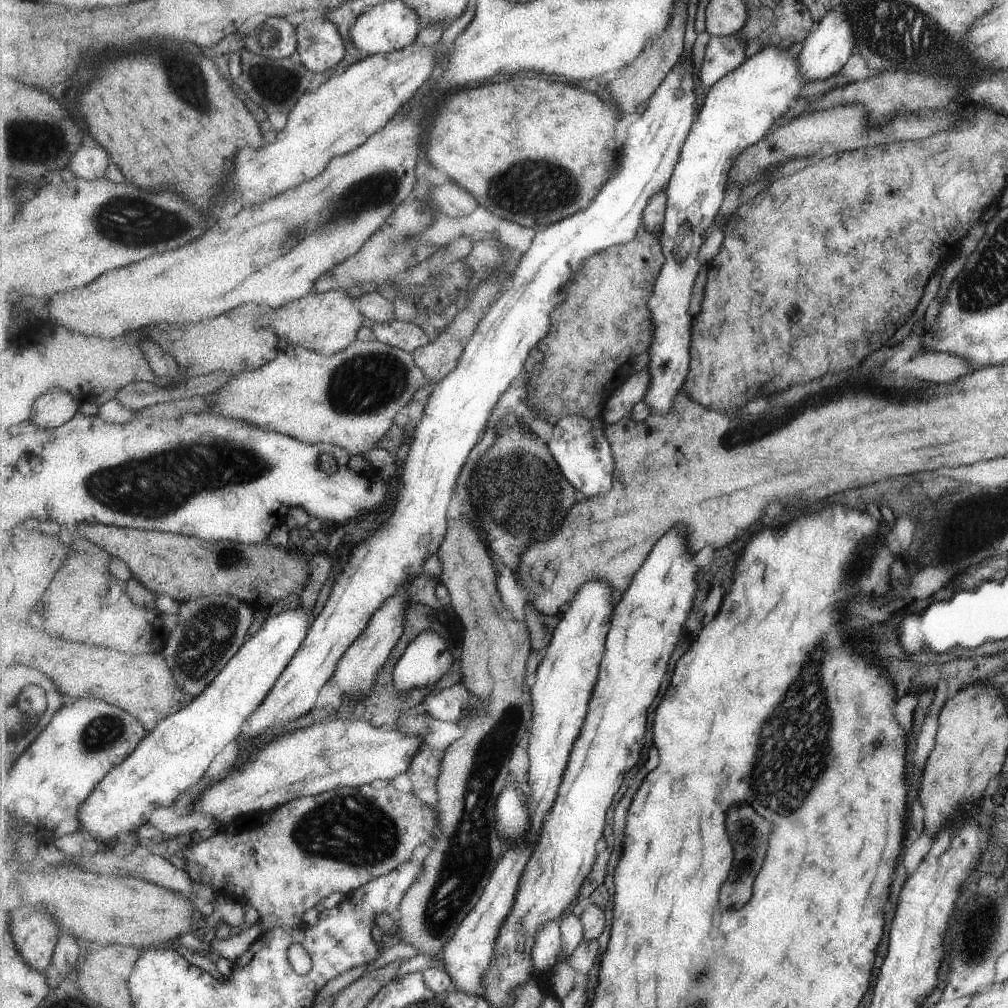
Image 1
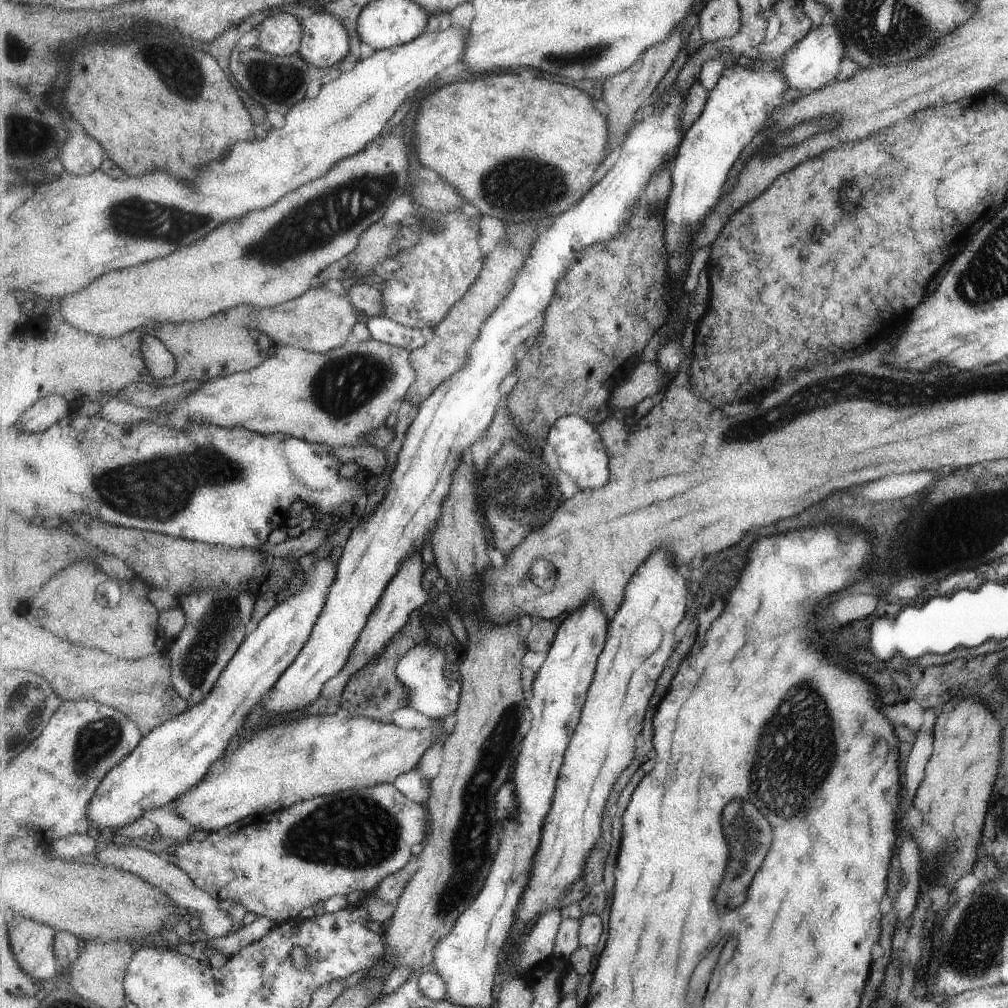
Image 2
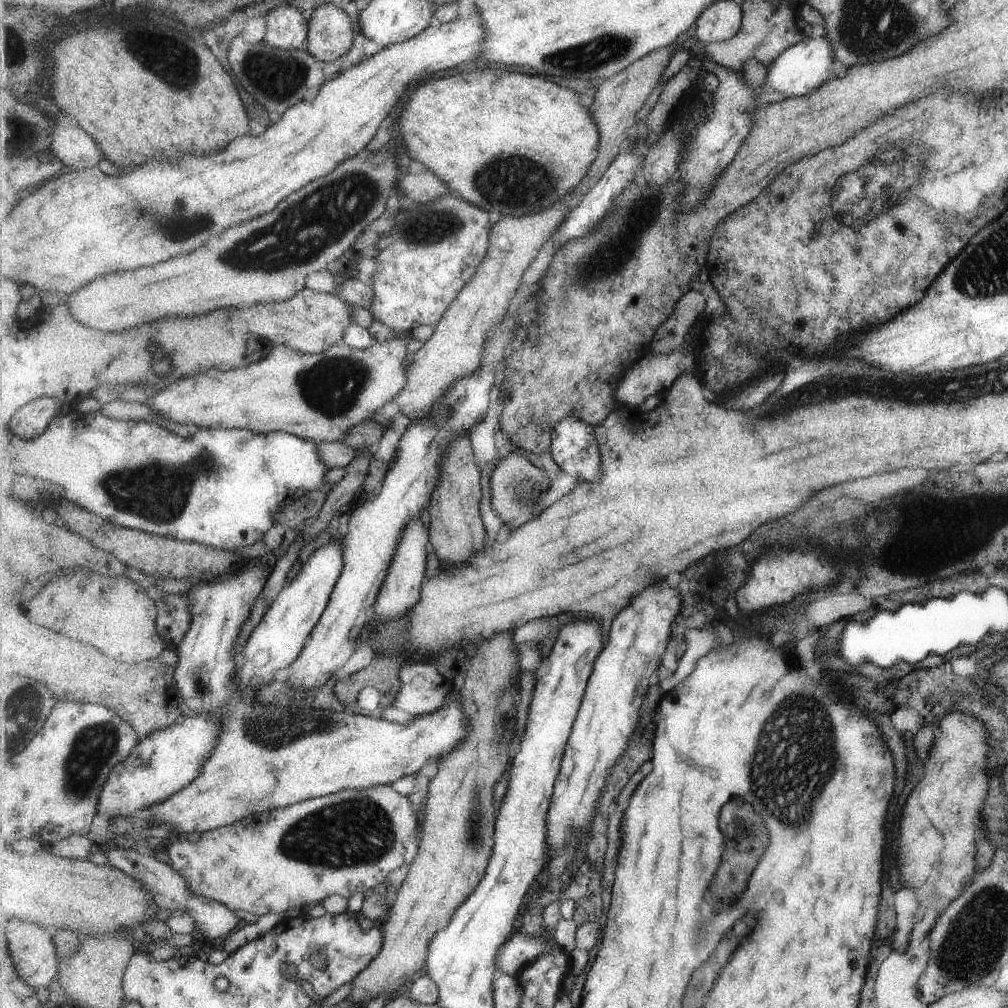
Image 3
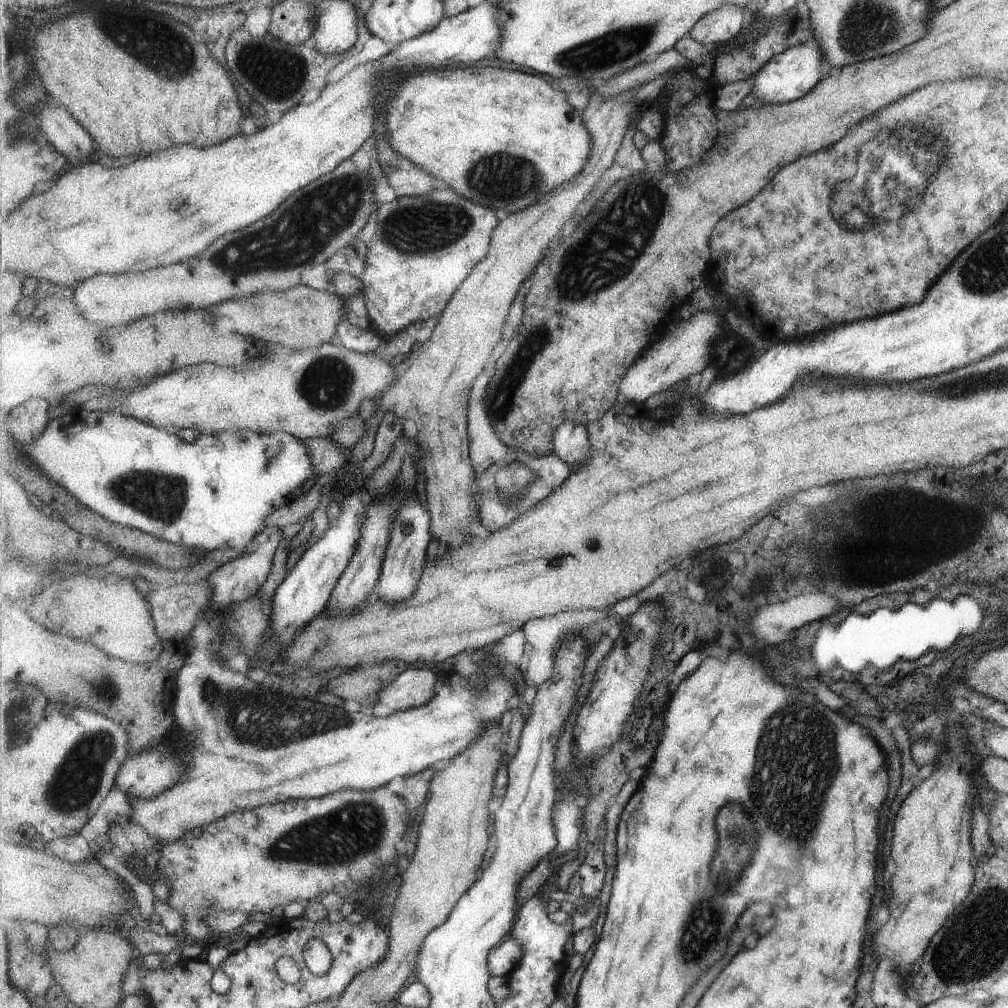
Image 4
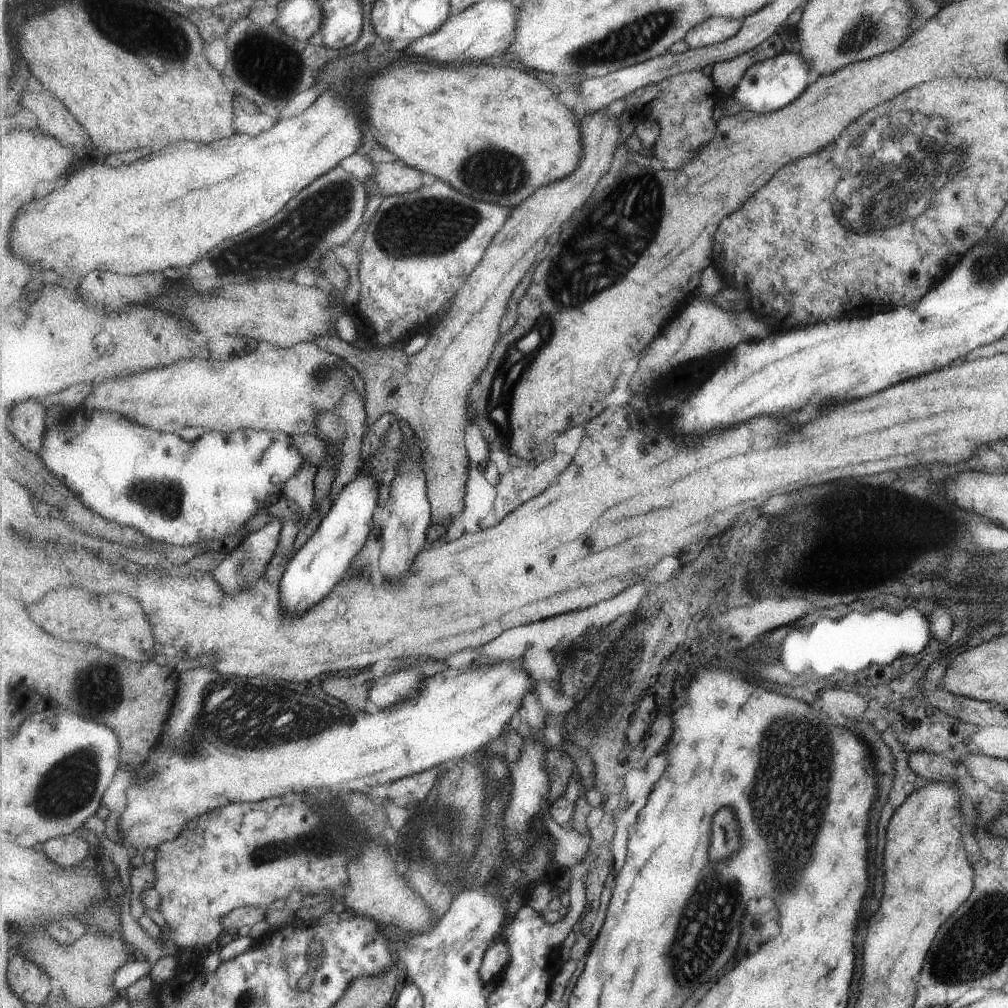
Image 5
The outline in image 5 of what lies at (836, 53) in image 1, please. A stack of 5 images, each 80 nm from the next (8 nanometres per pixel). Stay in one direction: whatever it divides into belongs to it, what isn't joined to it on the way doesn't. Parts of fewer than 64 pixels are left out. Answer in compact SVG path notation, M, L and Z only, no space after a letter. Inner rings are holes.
M799 51L784 52L753 65L741 79L732 97L746 106L745 110L755 111L756 114L767 114L796 101L811 79L812 75L801 53Z

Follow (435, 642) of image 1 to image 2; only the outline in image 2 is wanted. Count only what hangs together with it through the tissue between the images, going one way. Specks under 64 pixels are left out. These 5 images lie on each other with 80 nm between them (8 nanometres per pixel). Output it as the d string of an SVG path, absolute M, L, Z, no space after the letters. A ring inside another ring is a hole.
M425 641L405 653L398 663L396 671L410 694L410 703L407 707L431 719L441 721L447 719L447 716L451 716L451 714L456 714L460 705L462 683L460 680L447 679L447 676L443 674L443 668L447 664L447 654L435 643Z

